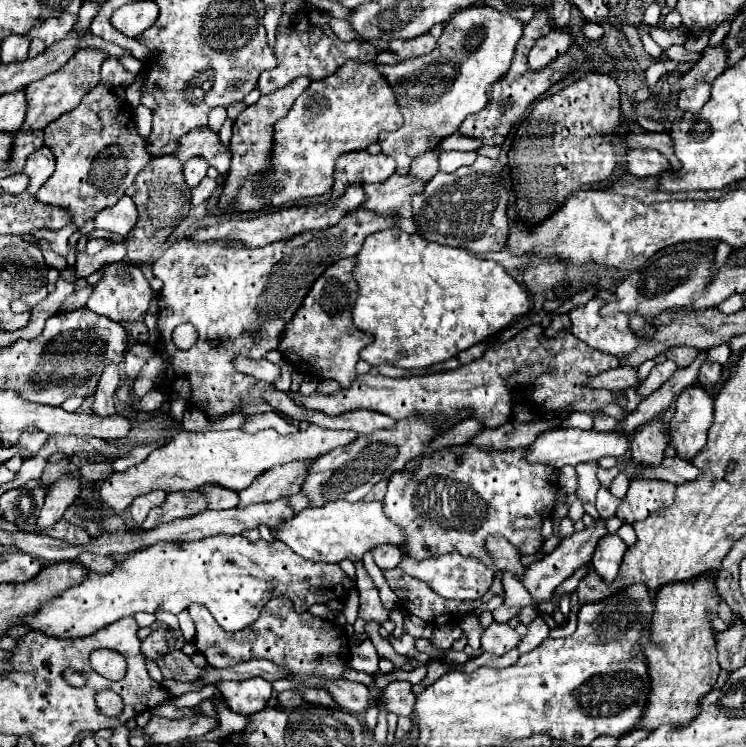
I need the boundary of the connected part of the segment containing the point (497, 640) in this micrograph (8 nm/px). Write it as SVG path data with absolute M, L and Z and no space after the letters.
M493 622L481 637L481 649L494 655L504 655L510 649L518 647L522 637L514 631L507 623Z

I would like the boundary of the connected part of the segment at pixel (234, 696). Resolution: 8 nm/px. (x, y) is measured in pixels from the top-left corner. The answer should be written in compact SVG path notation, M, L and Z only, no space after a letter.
M258 677L246 681L222 681L218 687L226 701L226 707L242 715L264 709L266 701L272 695L272 683Z

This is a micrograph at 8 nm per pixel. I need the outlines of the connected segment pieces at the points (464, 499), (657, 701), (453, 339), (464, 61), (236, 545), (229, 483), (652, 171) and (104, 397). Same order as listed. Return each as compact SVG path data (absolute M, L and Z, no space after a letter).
M450 445L424 457L412 471L394 473L388 481L388 491L382 501L384 513L390 521L404 529L404 553L416 559L438 557L458 551L464 557L480 557L492 565L484 541L488 535L504 535L522 555L534 555L542 549L544 537L540 533L542 521L552 515L558 493L558 469L548 465L528 465L524 449L486 451L476 445Z
M704 575L690 581L670 583L658 589L652 615L650 643L644 647L652 693L648 695L648 709L644 709L644 721L640 721L636 729L654 731L664 723L684 727L700 711L702 697L712 691L720 673L714 641L716 631L706 617L708 611L718 611L714 577Z
M398 227L372 233L364 241L356 255L354 279L358 283L358 299L352 307L352 321L362 331L374 335L374 341L360 351L360 359L372 367L394 365L416 369L448 361L460 351L496 335L512 319L530 309L530 295L498 263L476 259L464 249L428 243Z
M476 5L476 7L456 13L444 25L444 31L442 31L440 39L436 41L436 49L432 53L428 53L424 57L406 59L396 65L380 65L378 67L380 75L388 81L388 85L392 85L392 91L396 95L396 101L398 101L402 117L404 117L404 125L398 131L380 133L380 139L378 139L378 143L382 145L382 151L396 159L396 163L398 163L396 173L406 175L414 157L418 157L424 151L434 149L444 137L458 131L460 123L468 115L478 113L480 109L486 107L486 103L488 103L486 91L490 89L490 85L494 81L498 81L508 71L512 57L514 57L516 43L522 37L522 27L524 27L522 21L518 21L506 13Z
M214 535L214 537L200 539L200 541L190 541L190 543L156 543L148 549L134 551L122 563L118 563L118 567L112 573L108 575L90 573L90 577L84 583L64 591L60 597L56 597L56 601L48 601L48 605L44 605L40 613L32 613L32 617L24 617L20 625L28 625L34 631L42 631L44 635L50 635L50 637L76 639L76 637L88 637L96 633L98 629L122 617L134 615L138 611L146 611L146 613L170 611L178 615L188 605L202 603L216 617L222 629L240 631L256 621L260 609L272 597L288 597L294 603L294 609L302 613L312 603L326 603L330 599L340 599L340 601L346 599L346 593L350 591L350 587L354 587L354 581L348 581L348 575L344 575L342 571L336 571L336 565L320 565L314 561L306 561L280 541L268 543L260 539L252 543L242 535Z
M310 425L306 431L298 431L294 435L278 435L274 429L264 429L254 435L244 433L240 429L234 431L206 431L206 433L178 433L164 447L152 451L146 461L126 469L124 473L110 475L100 485L100 499L122 513L130 503L144 493L154 489L162 489L166 493L172 491L192 491L204 483L216 483L228 487L232 491L242 491L248 487L260 473L284 465L290 461L304 461L324 455L336 447L344 447L352 443L358 435L354 431L332 431L322 429L318 425Z
M644 149L644 151L628 151L626 157L628 171L636 177L646 175L660 175L662 171L670 169L670 163L664 155L660 155L655 149Z
M108 365L102 373L102 379L98 383L98 389L94 393L94 403L92 403L92 413L98 417L108 417L114 415L114 391L118 389L118 365Z

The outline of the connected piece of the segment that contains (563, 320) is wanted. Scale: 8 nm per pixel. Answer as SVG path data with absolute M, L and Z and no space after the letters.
M554 315L554 317L552 317L552 323L544 329L544 335L546 335L546 337L554 337L558 331L562 331L562 329L566 329L566 327L570 327L568 315Z

